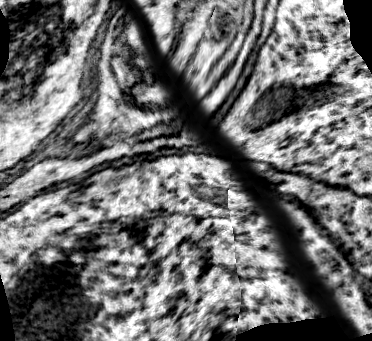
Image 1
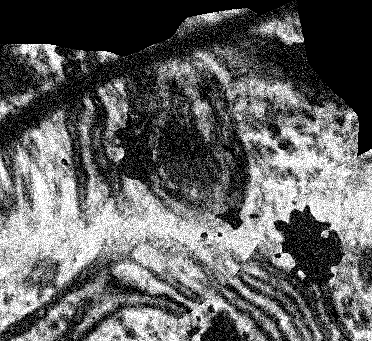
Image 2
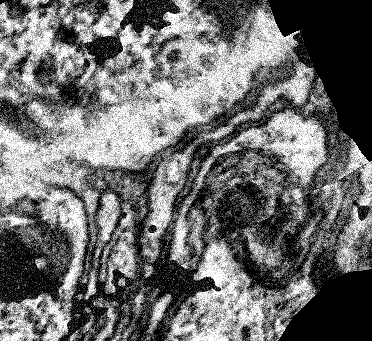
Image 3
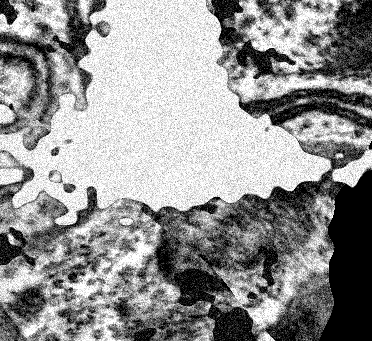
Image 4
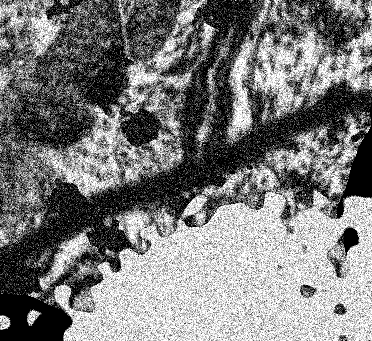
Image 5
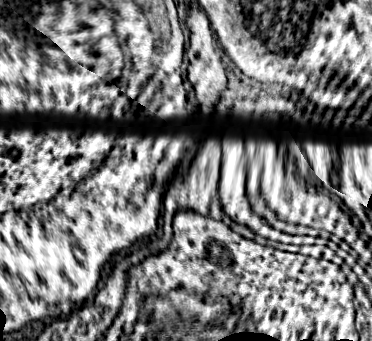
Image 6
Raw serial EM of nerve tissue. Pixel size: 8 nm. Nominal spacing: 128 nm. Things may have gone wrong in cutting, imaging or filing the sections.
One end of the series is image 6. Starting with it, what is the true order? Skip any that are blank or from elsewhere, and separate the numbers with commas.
6, 1, 3, 2, 4, 5

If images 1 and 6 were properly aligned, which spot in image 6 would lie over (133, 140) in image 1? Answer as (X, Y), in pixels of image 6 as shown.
(190, 81)

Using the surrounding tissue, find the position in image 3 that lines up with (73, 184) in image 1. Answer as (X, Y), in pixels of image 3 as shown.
(274, 98)

